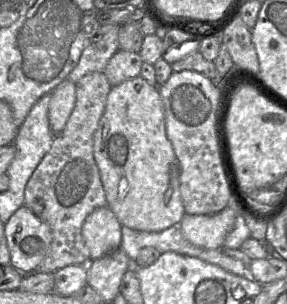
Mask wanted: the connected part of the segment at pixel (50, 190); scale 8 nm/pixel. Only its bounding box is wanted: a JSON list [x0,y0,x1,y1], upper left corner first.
[24,72,112,273]

